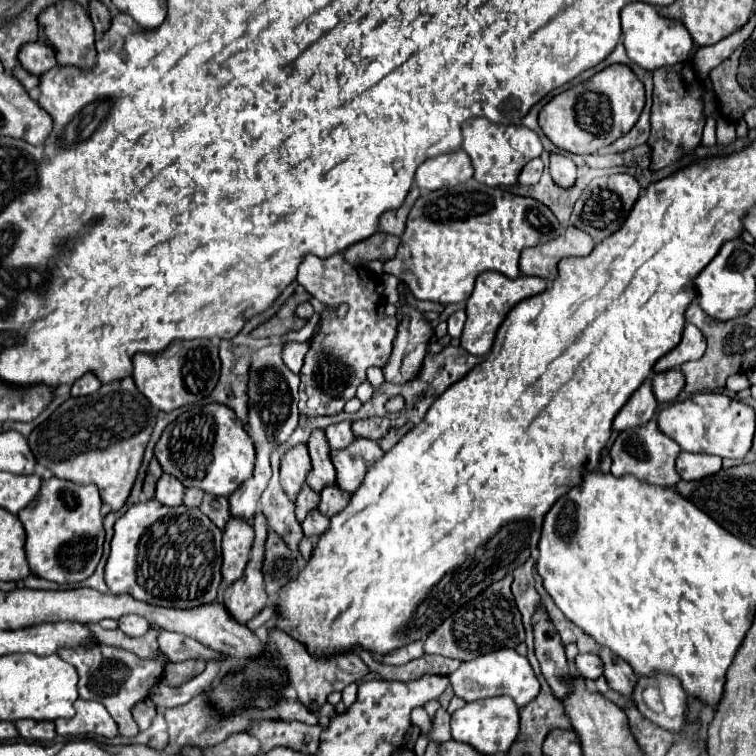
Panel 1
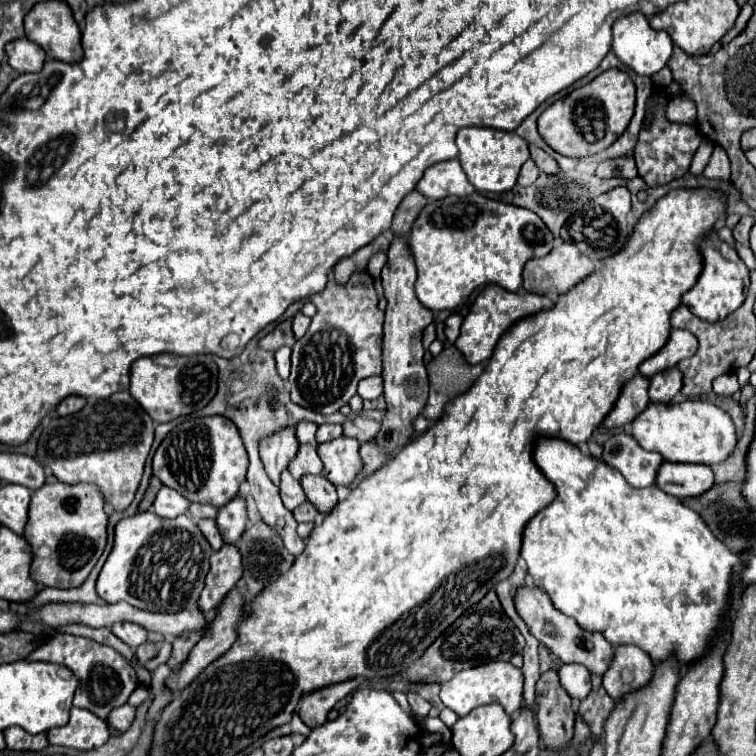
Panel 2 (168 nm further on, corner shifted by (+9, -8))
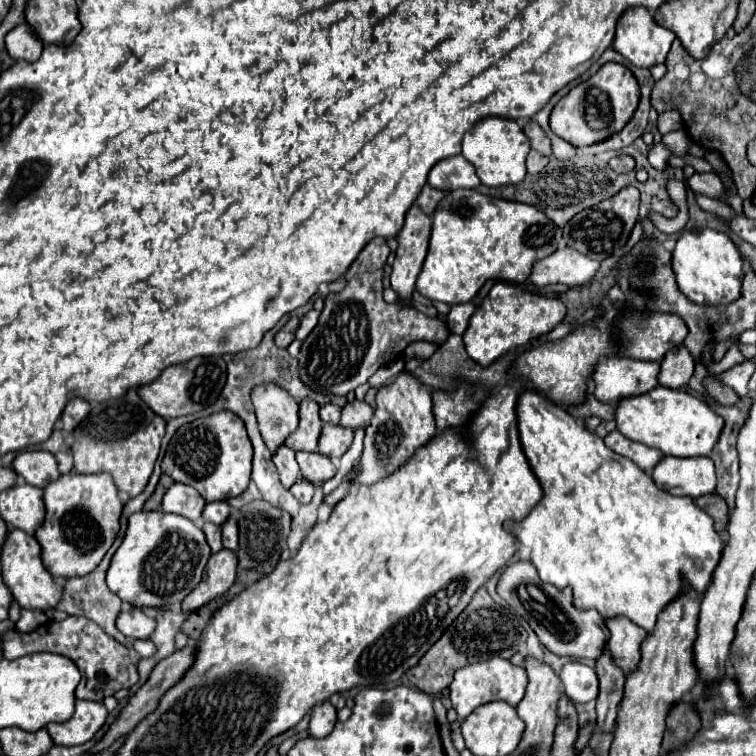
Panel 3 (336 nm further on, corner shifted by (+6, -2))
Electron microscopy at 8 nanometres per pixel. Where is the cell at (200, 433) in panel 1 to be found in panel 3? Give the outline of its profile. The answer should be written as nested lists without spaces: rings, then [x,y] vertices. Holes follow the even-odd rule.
[[[220,411],[180,427],[162,459],[162,471],[176,483],[192,485],[208,503],[240,495],[248,487],[252,471],[252,443],[244,421],[232,411]]]

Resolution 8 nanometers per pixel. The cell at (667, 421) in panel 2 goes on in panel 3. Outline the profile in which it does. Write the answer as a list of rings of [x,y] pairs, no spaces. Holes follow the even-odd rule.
[[[662,385],[654,387],[646,395],[620,399],[614,421],[618,431],[628,439],[644,443],[648,447],[656,447],[664,455],[672,457],[710,455],[724,427],[724,419],[718,417],[714,411],[710,411],[702,399],[686,391],[668,389]]]

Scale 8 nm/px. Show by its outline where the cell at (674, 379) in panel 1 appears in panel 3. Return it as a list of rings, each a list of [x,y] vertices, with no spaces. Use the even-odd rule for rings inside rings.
[[[682,343],[682,345],[674,347],[672,351],[668,351],[668,355],[664,355],[658,381],[664,387],[680,389],[680,387],[688,385],[692,371],[694,371],[694,357]]]

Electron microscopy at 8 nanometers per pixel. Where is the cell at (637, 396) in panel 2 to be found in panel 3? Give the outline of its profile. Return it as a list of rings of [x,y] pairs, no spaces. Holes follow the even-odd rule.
[[[608,357],[596,363],[592,381],[594,395],[602,403],[618,403],[618,399],[642,395],[658,385],[660,363],[638,361],[630,357]]]

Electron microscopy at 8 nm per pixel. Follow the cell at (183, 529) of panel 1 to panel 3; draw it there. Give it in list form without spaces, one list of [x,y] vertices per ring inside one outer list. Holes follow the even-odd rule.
[[[140,511],[128,519],[126,537],[112,557],[106,585],[122,601],[142,609],[178,605],[200,583],[208,559],[210,547],[196,523],[164,511]]]

